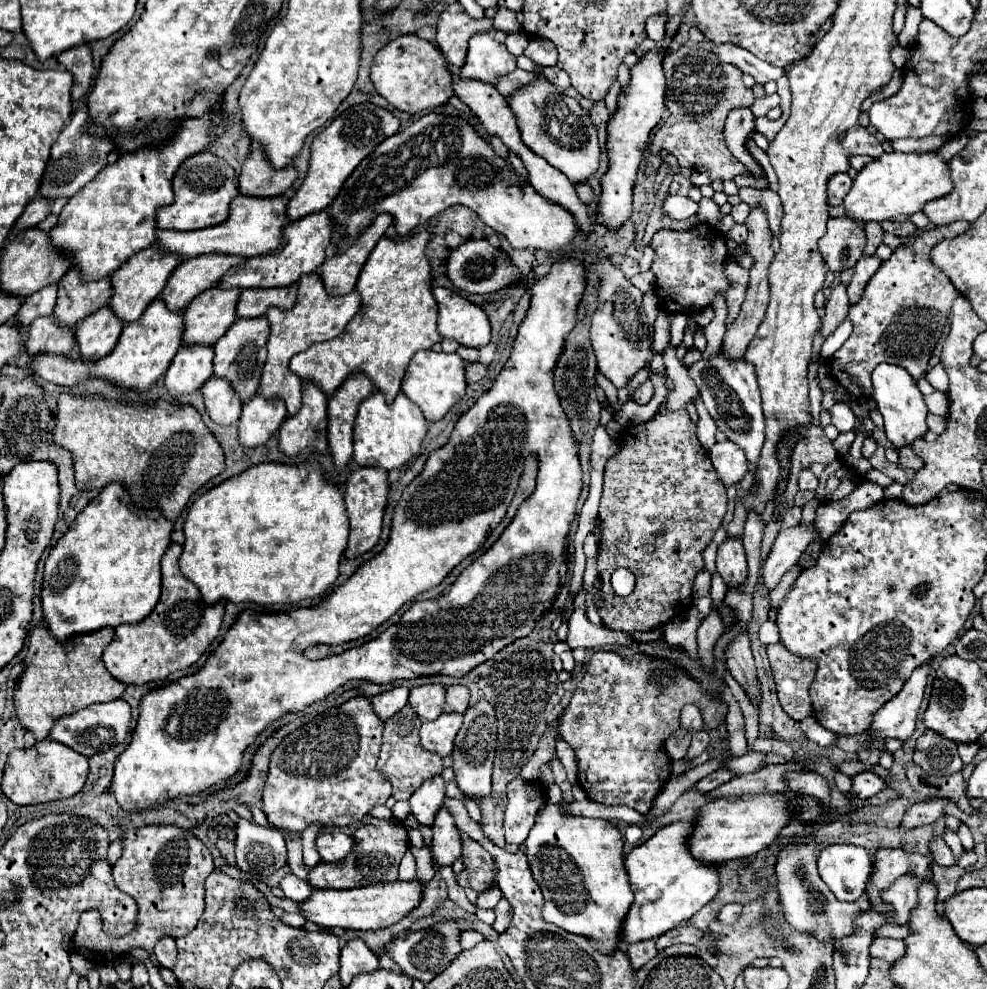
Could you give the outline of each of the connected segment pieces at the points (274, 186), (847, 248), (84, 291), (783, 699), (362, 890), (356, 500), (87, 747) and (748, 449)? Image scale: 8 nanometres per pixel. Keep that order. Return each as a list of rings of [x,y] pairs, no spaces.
[[[258,148],[252,150],[242,164],[242,172],[238,176],[238,192],[250,198],[278,198],[290,190],[296,176],[298,174],[292,166],[274,170]]]
[[[830,218],[828,232],[820,238],[818,248],[830,272],[844,272],[852,268],[866,246],[864,228],[846,218]]]
[[[68,270],[68,274],[58,282],[58,304],[54,308],[54,318],[60,326],[74,330],[80,320],[94,314],[110,300],[110,280],[102,278],[96,282],[80,282],[78,270]]]
[[[780,642],[768,646],[768,660],[776,680],[776,690],[784,712],[794,720],[812,716],[812,702],[808,688],[816,674],[816,664],[786,650]]]
[[[414,878],[410,882],[360,886],[354,890],[314,890],[308,900],[300,902],[300,916],[324,928],[352,928],[352,930],[378,930],[396,924],[412,908],[418,906],[422,884]]]
[[[354,468],[348,474],[344,502],[346,502],[350,530],[344,558],[355,558],[376,546],[376,542],[380,538],[380,530],[382,530],[382,516],[384,516],[384,506],[388,500],[388,490],[390,490],[390,484],[388,484],[386,470]]]
[[[118,698],[118,700],[106,702],[106,704],[92,704],[76,714],[70,714],[70,716],[62,716],[56,722],[56,726],[48,738],[62,742],[62,744],[74,748],[76,752],[84,754],[86,758],[90,758],[90,756],[94,756],[102,750],[110,750],[118,744],[128,744],[130,734],[132,734],[130,720],[132,720],[130,704],[126,704],[126,700],[122,700],[122,698]]]
[[[722,350],[714,354],[712,358],[702,358],[696,364],[688,366],[690,378],[696,382],[698,392],[704,400],[704,406],[708,408],[710,416],[716,420],[716,426],[726,434],[728,440],[732,440],[736,446],[740,446],[748,458],[748,464],[752,466],[752,472],[756,470],[760,450],[766,440],[764,432],[764,412],[760,404],[760,390],[756,384],[756,372],[750,362],[726,362],[722,358]]]

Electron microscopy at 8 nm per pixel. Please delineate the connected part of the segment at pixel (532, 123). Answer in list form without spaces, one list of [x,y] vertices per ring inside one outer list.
[[[542,76],[530,86],[518,90],[508,100],[508,104],[518,120],[522,140],[526,142],[526,146],[530,146],[532,152],[546,158],[554,168],[562,170],[572,182],[588,182],[596,174],[600,164],[596,128],[574,98],[560,94],[556,90],[558,88]]]

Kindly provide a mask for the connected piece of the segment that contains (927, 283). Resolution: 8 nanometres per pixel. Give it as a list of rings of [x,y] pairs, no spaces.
[[[952,222],[950,226],[934,226],[908,238],[882,262],[860,302],[850,308],[848,318],[854,330],[844,346],[830,358],[828,366],[830,376],[840,382],[852,398],[870,398],[870,374],[882,362],[906,368],[914,380],[926,374],[928,360],[948,322],[952,302],[960,296],[952,282],[932,266],[930,250],[936,242],[960,236],[966,230],[970,230],[970,222]]]

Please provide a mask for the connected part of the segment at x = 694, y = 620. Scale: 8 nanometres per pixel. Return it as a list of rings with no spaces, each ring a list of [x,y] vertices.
[[[691,608],[688,620],[678,618],[669,620],[664,624],[664,638],[669,644],[680,645],[688,650],[692,659],[698,660],[697,630],[705,616]]]

